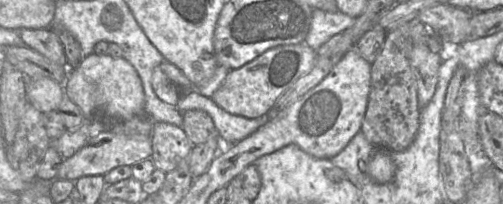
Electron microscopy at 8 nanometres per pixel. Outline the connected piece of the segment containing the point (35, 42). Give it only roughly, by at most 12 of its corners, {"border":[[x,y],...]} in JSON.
{"border":[[51,27],[17,30],[24,43],[60,66],[64,48]]}

